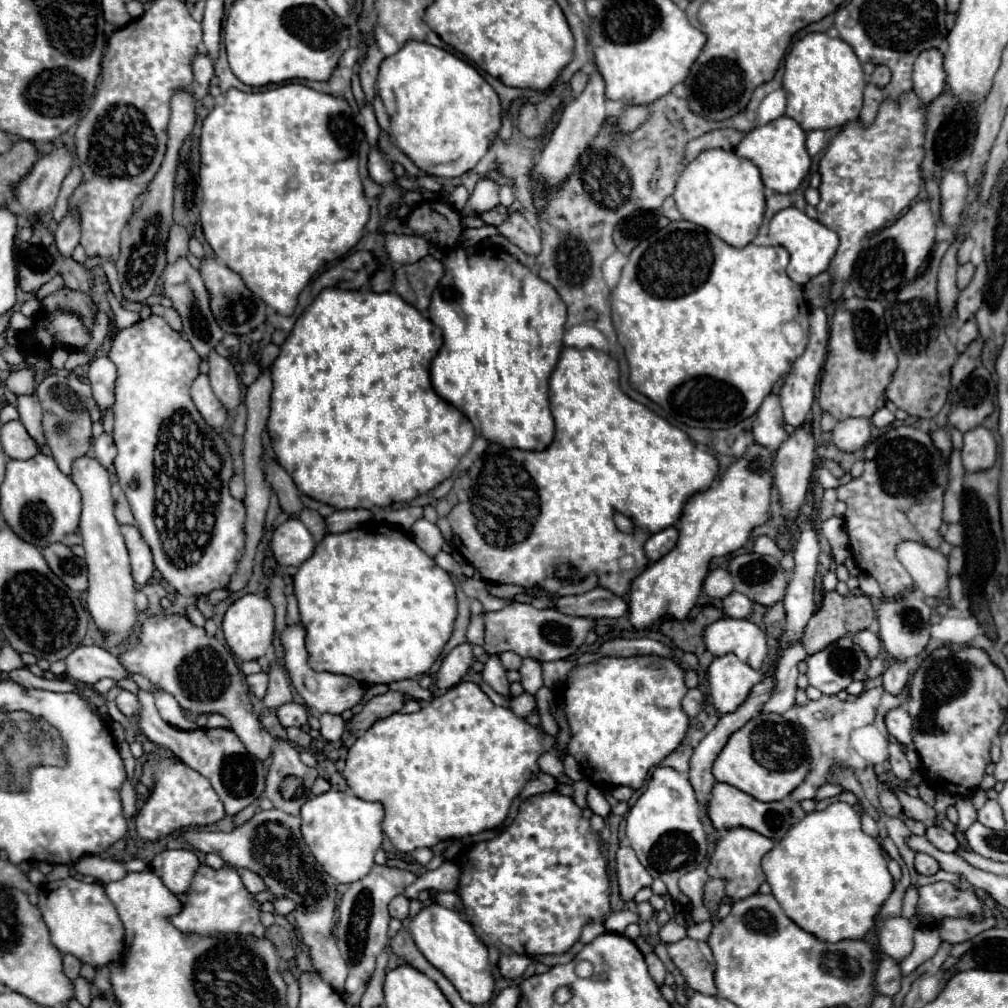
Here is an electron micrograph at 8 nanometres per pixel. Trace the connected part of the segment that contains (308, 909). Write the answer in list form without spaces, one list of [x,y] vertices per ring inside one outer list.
[[[271,809],[271,811],[257,811],[249,819],[249,823],[233,829],[231,833],[221,833],[221,831],[213,833],[213,831],[195,829],[195,831],[185,831],[181,839],[201,853],[209,853],[209,851],[219,853],[225,859],[225,863],[233,867],[247,867],[259,873],[265,879],[269,891],[293,899],[297,903],[293,917],[303,935],[303,943],[307,945],[307,953],[313,959],[315,971],[335,991],[343,993],[345,975],[349,973],[349,967],[337,949],[337,941],[331,937],[337,881],[329,877],[315,863],[311,851],[305,847],[301,839],[299,827],[301,827],[301,817],[293,817],[279,809]]]

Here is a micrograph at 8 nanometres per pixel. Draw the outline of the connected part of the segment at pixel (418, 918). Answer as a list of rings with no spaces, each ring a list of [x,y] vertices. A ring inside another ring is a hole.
[[[433,903],[415,915],[409,931],[415,939],[417,949],[453,983],[463,1001],[471,1005],[483,1005],[491,1001],[495,991],[495,967],[489,961],[487,945],[457,911]]]

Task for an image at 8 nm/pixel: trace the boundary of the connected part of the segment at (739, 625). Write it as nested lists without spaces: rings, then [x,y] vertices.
[[[719,619],[705,627],[703,639],[713,657],[735,653],[753,669],[761,669],[769,653],[765,631],[747,619]]]

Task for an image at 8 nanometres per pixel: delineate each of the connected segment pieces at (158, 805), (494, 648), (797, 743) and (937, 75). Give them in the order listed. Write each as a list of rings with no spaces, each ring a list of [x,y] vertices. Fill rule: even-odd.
[[[179,759],[143,763],[141,781],[151,785],[151,797],[135,817],[137,833],[143,841],[157,841],[189,825],[209,825],[223,817],[223,803],[209,781]]]
[[[511,603],[499,611],[485,611],[485,651],[489,655],[499,655],[503,651],[513,651],[521,657],[533,657],[537,661],[557,661],[575,653],[593,627],[591,619],[567,617],[555,609],[535,609],[525,603]]]
[[[757,715],[735,731],[713,763],[713,775],[759,801],[781,801],[803,783],[809,773],[809,747],[799,725],[785,721],[781,715]]]
[[[939,49],[923,51],[913,67],[913,91],[923,105],[931,105],[945,91],[943,53]]]

